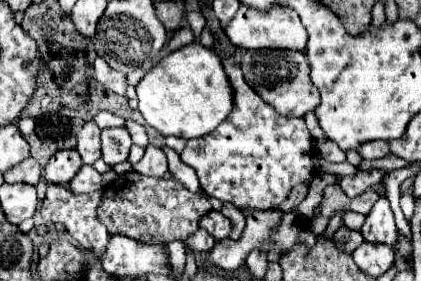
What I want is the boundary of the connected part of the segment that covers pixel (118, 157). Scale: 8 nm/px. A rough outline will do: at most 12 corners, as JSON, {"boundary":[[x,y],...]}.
{"boundary":[[125,128],[101,132],[103,160],[125,162],[131,136]]}

